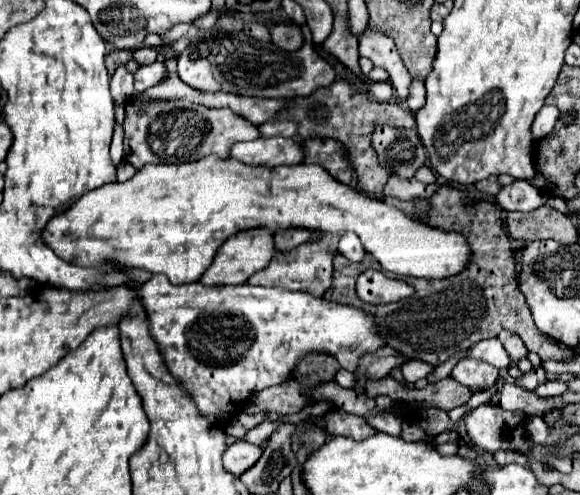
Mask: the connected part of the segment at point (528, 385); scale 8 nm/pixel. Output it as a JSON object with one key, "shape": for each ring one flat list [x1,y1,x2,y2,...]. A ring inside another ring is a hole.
{"shape":[[534,367,530,373,524,373,520,379,516,379,516,383,528,391,532,391,534,387,538,387,544,381,546,381,546,373,542,367]]}

